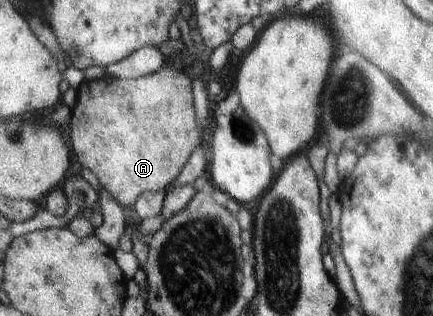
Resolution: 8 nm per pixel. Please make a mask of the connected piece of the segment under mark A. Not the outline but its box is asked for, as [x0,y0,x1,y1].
[67,66,205,207]

